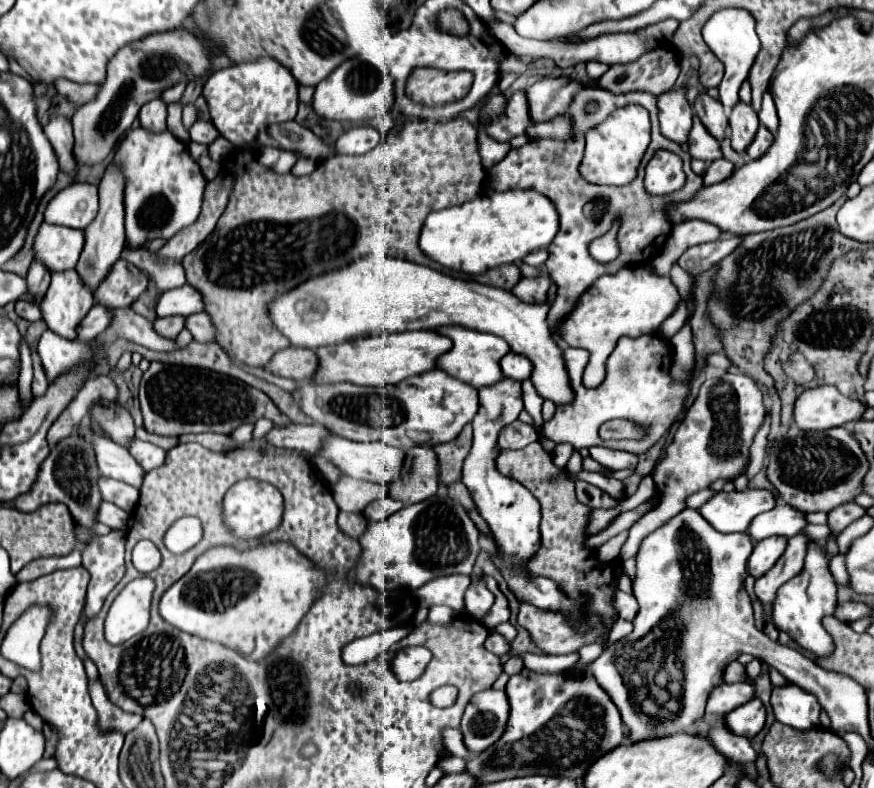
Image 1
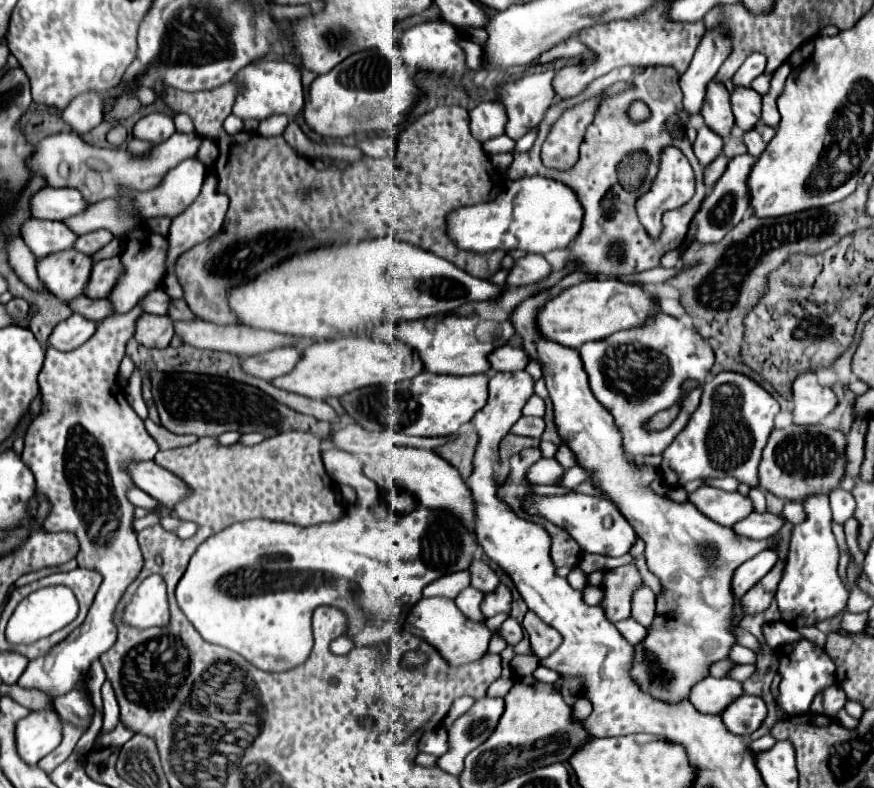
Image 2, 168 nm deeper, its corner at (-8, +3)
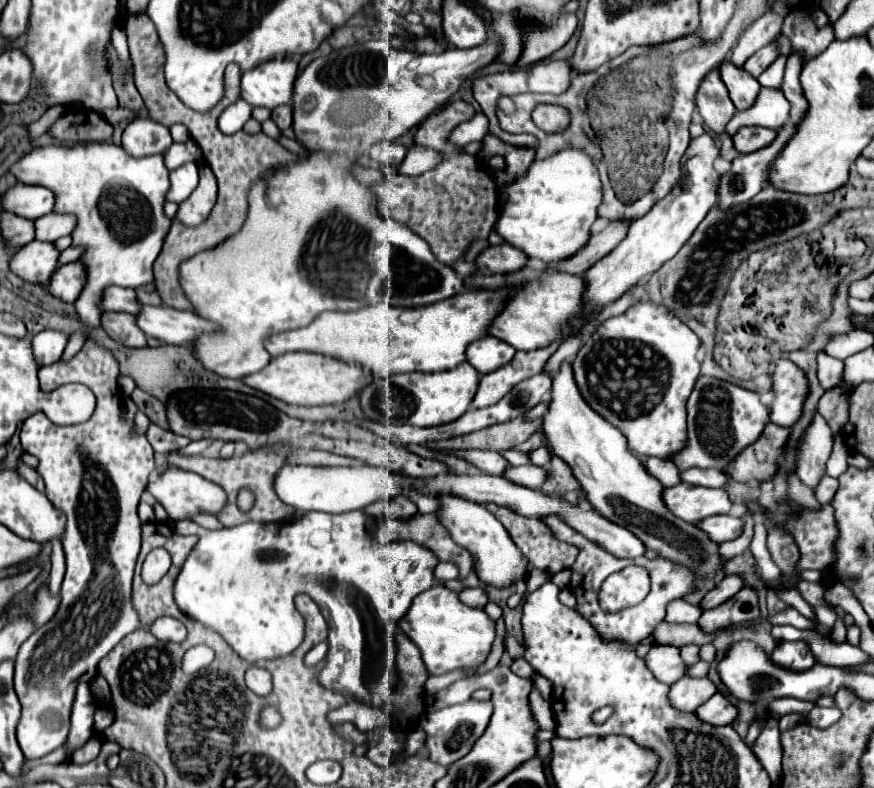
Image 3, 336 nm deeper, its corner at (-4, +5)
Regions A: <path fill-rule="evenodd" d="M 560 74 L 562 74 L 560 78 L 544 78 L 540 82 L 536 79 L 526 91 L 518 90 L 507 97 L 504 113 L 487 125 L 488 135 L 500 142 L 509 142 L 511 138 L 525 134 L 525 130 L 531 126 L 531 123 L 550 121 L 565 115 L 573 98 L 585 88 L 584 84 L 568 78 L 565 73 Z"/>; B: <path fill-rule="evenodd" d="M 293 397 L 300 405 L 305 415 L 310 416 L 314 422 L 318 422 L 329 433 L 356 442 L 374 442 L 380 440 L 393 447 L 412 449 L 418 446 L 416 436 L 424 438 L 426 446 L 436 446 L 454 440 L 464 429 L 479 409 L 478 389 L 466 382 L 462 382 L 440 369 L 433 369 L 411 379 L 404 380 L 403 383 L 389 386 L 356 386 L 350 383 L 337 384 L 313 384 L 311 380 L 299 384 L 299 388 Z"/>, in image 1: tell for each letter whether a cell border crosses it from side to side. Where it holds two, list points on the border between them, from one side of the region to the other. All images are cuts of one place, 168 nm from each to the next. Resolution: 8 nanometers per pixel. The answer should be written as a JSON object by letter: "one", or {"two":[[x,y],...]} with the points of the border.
{"A":{"two":[[525,91],[528,107],[532,122]]},"B":"one"}

